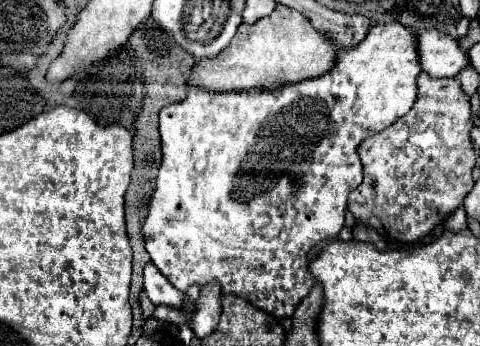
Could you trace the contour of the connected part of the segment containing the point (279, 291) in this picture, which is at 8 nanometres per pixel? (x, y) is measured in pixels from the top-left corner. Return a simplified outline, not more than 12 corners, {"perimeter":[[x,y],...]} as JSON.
{"perimeter":[[414,32],[160,110],[144,220],[182,292],[276,320],[404,116]]}

